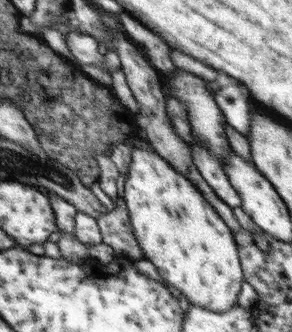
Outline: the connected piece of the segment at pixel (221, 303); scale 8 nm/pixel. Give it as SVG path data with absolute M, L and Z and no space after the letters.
M134 149L125 177L124 197L133 234L160 276L177 288L194 306L212 312L226 312L238 302L243 282L238 245L223 218L216 214L208 198L176 171L159 152Z

